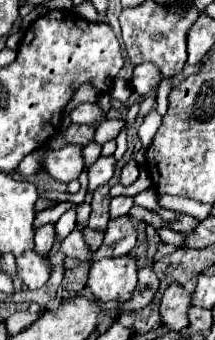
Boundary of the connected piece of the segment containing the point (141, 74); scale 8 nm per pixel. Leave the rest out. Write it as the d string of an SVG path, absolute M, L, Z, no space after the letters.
M144 62L144 64L138 64L138 66L134 68L132 88L134 88L140 96L144 96L144 94L148 94L156 84L160 84L160 80L162 80L162 74L160 74L158 66Z

